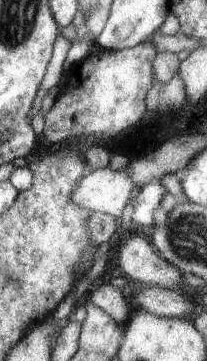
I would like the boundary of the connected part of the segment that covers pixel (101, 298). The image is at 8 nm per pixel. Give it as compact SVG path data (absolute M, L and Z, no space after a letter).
M98 281L98 285L94 285L90 289L90 303L98 305L100 309L104 309L120 325L124 325L128 321L128 317L132 315L130 303L122 297L122 289L112 287L110 283L100 283Z

